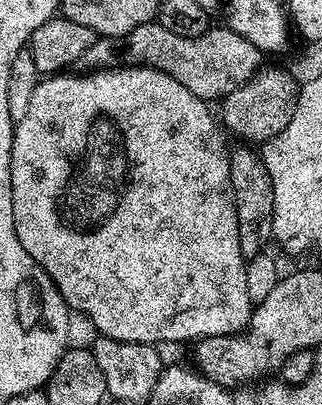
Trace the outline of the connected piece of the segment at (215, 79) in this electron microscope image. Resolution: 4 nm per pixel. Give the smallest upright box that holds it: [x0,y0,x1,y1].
[80,22,263,102]

